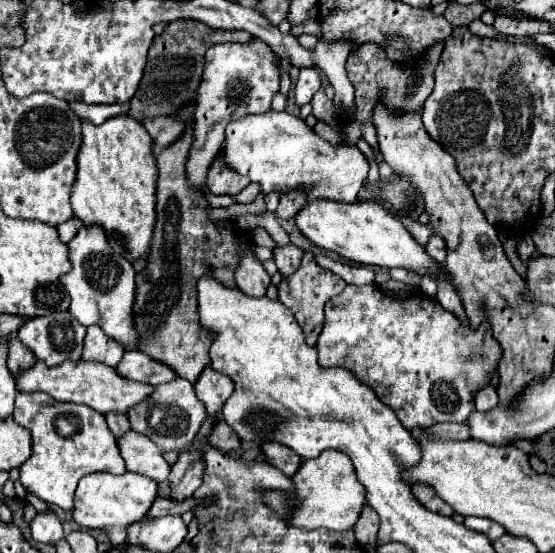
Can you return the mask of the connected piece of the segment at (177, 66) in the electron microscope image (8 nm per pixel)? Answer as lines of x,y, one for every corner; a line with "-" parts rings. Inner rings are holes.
177,19
165,27
165,31
153,39
153,45
149,49
145,75
141,79
141,85
131,99
129,115
137,121
161,117
161,115
173,115
179,107
195,99
197,85
201,81
203,63
205,63
205,51
215,43
225,41
249,41
251,35
241,31
225,31
225,29
211,29
201,21
195,19

